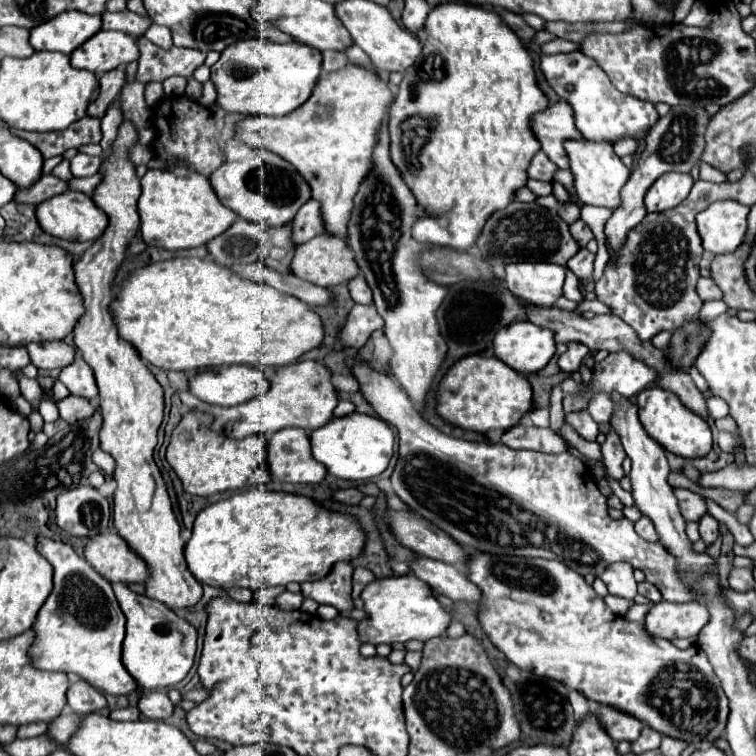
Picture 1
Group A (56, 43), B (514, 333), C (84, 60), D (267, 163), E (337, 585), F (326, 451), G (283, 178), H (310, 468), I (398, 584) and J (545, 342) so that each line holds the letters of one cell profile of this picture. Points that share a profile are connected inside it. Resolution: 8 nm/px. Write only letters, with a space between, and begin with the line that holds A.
A
B J
C
D G
E
F
H
I

